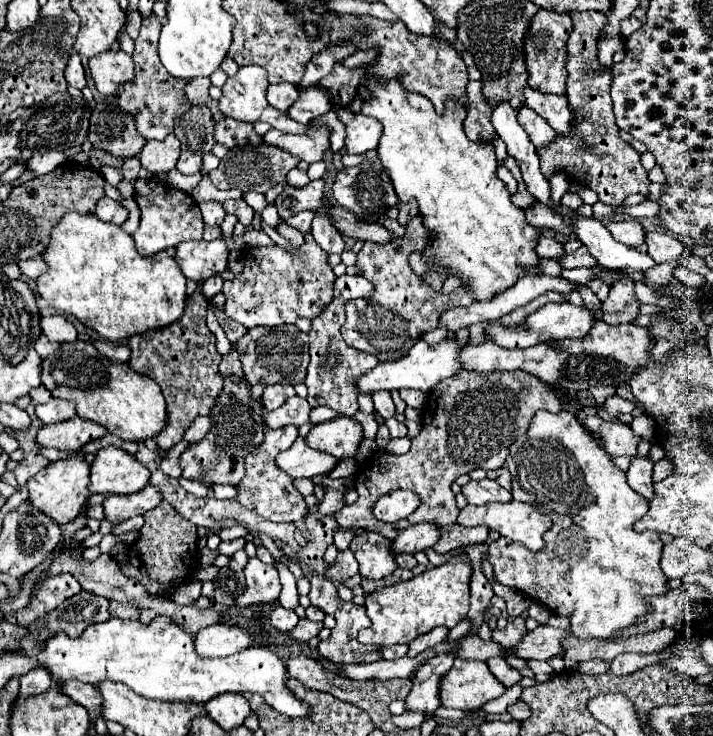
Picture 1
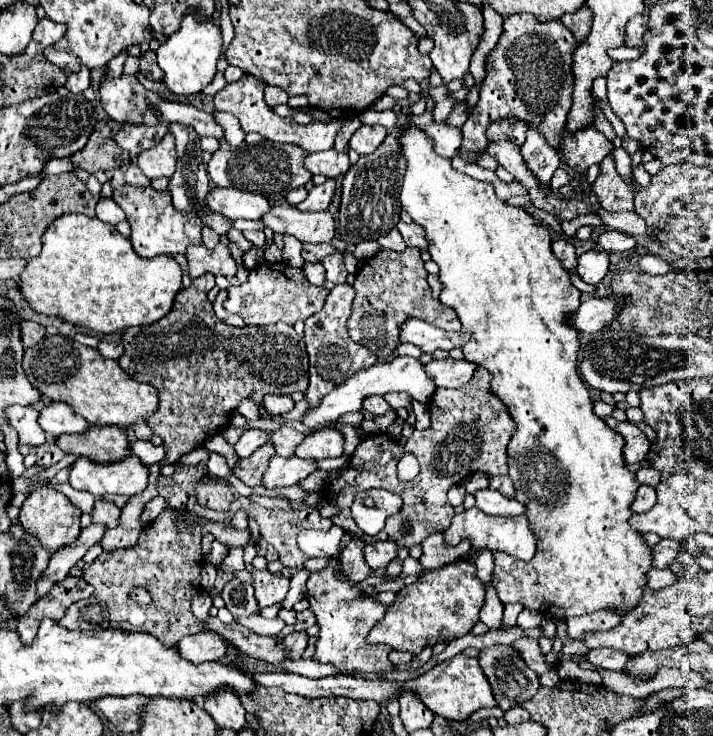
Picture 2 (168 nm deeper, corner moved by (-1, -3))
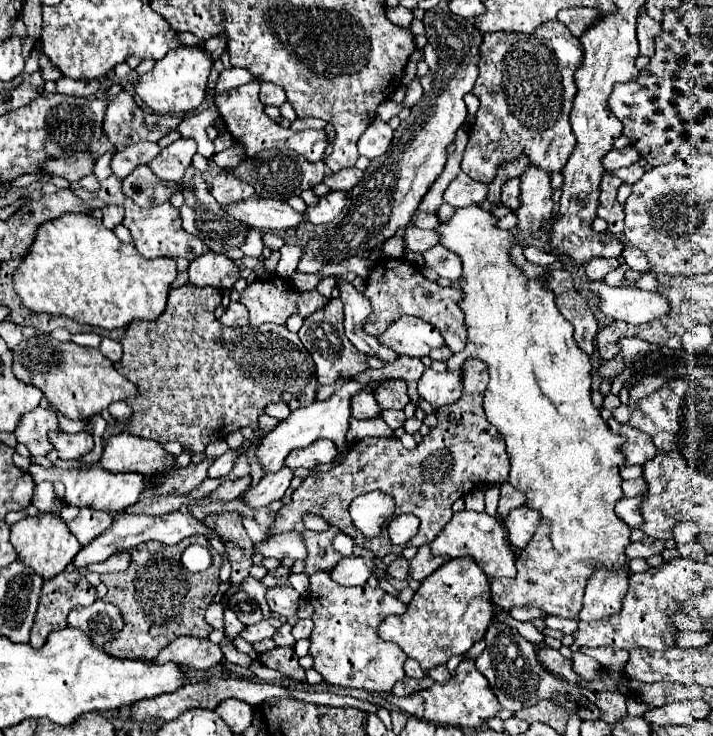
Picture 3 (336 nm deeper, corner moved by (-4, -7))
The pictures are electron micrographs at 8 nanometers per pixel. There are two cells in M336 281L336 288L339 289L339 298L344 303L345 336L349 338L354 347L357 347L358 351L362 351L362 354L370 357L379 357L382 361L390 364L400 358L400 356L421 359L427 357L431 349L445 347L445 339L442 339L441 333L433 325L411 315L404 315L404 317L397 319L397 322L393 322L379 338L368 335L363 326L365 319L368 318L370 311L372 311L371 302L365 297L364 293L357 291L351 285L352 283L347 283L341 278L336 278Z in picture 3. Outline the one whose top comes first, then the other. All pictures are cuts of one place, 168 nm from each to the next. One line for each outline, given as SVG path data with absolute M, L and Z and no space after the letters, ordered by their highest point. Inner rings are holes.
M336 278L336 288L339 289L339 298L344 303L344 330L350 343L357 347L362 354L370 357L379 357L390 364L400 356L393 349L382 346L378 338L368 335L363 326L364 321L372 311L371 302L351 285L341 278Z
M411 315L393 322L378 338L382 346L389 347L399 356L423 358L431 349L445 347L445 339L433 325Z

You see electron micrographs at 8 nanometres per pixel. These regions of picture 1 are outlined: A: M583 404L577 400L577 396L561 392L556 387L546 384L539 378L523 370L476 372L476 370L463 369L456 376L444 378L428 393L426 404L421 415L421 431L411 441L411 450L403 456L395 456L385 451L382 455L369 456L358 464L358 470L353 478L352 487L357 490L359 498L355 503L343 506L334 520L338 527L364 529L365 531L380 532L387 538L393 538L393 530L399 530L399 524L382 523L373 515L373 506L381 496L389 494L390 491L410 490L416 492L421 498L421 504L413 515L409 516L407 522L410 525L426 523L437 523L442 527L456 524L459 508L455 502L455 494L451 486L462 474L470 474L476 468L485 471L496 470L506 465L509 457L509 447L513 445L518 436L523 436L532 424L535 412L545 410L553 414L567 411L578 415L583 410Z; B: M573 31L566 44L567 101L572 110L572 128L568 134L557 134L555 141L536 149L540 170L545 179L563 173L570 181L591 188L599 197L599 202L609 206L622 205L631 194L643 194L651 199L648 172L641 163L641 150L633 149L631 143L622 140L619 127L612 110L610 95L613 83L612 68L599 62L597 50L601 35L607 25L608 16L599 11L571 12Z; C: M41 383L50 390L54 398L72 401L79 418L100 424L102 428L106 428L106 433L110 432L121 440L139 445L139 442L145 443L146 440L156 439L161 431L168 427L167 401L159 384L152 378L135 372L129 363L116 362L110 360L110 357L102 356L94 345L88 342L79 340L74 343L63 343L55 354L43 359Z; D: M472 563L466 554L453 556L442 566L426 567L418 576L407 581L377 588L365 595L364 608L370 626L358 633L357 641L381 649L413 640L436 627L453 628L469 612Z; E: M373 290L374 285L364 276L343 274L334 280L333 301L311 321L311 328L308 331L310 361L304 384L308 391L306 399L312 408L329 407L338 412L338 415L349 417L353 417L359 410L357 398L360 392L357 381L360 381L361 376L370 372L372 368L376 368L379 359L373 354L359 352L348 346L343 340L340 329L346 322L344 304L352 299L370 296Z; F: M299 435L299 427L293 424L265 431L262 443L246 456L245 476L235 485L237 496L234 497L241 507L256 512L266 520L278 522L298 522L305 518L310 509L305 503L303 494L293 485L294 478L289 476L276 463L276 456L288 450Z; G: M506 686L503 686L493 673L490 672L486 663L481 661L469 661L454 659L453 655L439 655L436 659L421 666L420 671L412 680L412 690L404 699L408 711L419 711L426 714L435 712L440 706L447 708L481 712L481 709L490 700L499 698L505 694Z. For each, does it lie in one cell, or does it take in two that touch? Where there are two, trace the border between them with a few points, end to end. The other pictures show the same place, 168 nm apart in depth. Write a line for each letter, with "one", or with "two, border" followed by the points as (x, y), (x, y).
A: one
B: one
C: one
D: one
E: one
F: one
G: two, border (454, 659), (452, 666), (440, 681), (439, 697), (441, 705)

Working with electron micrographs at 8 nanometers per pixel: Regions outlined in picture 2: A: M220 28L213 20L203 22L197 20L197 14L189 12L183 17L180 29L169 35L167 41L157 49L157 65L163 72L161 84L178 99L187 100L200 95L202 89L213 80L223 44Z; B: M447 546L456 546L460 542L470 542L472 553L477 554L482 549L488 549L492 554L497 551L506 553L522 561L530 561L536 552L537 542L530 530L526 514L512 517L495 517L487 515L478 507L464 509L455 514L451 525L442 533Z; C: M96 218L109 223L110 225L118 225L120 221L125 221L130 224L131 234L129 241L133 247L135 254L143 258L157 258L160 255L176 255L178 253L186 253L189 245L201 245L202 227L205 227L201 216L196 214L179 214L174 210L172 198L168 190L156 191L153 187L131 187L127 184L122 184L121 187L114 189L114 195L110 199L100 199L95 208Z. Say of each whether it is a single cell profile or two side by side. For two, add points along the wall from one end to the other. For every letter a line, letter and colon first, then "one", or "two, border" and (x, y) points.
A: one
B: one
C: two, border (110, 198), (123, 211), (125, 219)

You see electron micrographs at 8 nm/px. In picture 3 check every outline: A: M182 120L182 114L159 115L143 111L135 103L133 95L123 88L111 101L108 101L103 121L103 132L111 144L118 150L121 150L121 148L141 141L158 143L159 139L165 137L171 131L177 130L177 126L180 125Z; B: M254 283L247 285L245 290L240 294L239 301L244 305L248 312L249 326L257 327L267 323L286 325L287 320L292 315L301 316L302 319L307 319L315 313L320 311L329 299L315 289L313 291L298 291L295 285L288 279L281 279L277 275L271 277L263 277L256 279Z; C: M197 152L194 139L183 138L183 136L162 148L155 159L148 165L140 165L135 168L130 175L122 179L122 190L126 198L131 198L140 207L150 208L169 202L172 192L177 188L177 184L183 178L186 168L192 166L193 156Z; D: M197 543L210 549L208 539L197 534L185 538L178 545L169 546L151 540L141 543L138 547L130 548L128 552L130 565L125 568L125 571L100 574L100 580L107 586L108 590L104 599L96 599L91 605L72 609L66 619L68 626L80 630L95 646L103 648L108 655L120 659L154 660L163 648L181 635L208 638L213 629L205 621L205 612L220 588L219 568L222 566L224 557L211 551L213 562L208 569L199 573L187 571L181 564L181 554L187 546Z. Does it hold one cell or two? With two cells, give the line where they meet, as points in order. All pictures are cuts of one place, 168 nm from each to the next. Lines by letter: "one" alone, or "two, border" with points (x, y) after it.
A: one
B: one
C: two, border (147, 166), (159, 178), (170, 180), (176, 184)
D: two, border (103, 600), (112, 603), (118, 609), (123, 620), (122, 627), (103, 647)

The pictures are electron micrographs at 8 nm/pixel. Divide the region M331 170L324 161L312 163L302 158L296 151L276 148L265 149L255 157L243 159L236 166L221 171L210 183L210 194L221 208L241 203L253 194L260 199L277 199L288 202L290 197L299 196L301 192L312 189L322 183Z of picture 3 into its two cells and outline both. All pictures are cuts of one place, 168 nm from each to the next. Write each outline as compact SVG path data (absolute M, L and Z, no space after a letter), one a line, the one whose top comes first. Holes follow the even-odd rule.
M271 148L261 151L255 157L246 157L236 166L228 168L227 172L236 176L236 179L251 185L257 198L288 202L290 197L299 196L301 192L322 183L331 170L322 160L312 163L308 159L302 158L296 151Z
M221 171L210 183L210 194L221 208L241 203L254 194L253 187L227 171Z

